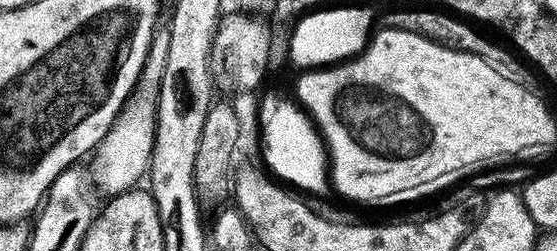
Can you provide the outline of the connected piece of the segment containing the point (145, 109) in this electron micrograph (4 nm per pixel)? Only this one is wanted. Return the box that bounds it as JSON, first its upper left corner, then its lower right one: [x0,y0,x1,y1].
[89,19,171,197]

